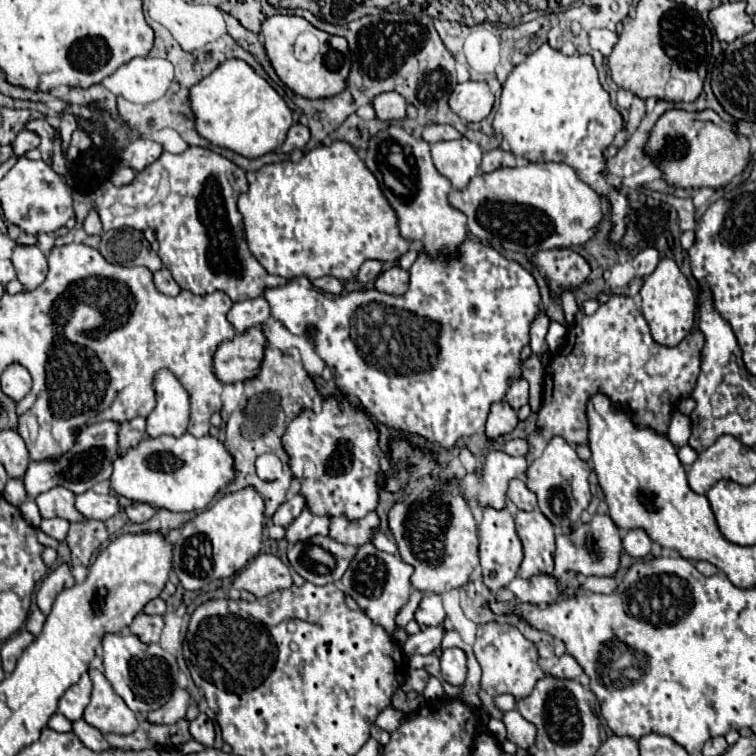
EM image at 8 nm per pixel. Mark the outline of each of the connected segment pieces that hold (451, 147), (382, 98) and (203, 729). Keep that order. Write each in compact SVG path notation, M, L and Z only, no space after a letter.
M468 138L432 144L432 160L436 170L450 180L456 190L464 190L478 174L478 166L482 160L482 150L478 144Z
M384 92L380 96L376 96L376 100L372 102L374 110L376 110L376 118L384 120L384 122L392 122L392 120L404 120L406 118L406 100L396 94L396 92Z
M200 712L200 714L190 722L190 734L192 734L194 740L202 742L202 744L208 746L208 748L214 744L214 736L216 736L214 724L212 724L212 720L210 720L204 712Z

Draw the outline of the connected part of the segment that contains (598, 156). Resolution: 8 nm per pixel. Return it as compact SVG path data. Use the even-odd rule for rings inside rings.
M548 44L540 46L536 52L528 54L528 58L518 64L506 78L502 86L500 96L500 108L494 114L494 132L502 134L502 138L510 144L510 150L514 156L522 156L530 162L564 162L574 168L574 172L584 180L590 188L594 188L600 196L606 196L612 204L612 232L610 240L616 242L620 236L624 236L624 228L628 224L628 198L622 196L616 188L608 186L604 182L602 170L606 168L604 162L604 146L612 144L618 130L622 130L622 116L620 112L610 104L608 92L602 88L598 80L598 72L594 68L592 56L564 56L562 52L550 48Z

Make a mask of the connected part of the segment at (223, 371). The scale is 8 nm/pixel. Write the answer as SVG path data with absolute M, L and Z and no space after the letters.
M258 326L250 328L244 334L238 334L230 342L224 342L214 356L216 378L224 384L256 378L264 360L264 348L266 336Z

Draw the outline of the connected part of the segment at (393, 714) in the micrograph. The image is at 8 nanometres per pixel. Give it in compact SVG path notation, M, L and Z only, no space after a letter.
M388 706L388 708L384 708L384 710L378 714L376 724L378 724L382 730L386 730L386 732L394 732L394 730L400 726L402 718L404 718L404 712L396 710L394 706Z

